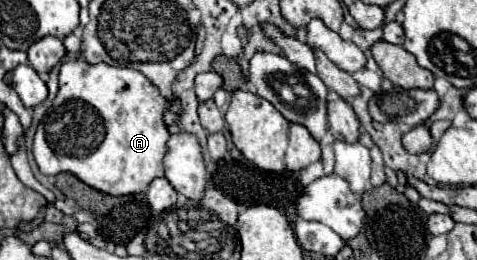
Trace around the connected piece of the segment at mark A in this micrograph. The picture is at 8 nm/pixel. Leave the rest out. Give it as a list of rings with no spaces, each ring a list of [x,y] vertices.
[[[80,58],[64,62],[54,106],[34,136],[34,160],[46,176],[70,172],[110,196],[146,192],[154,178],[164,176],[162,158],[170,138],[162,120],[164,110],[180,114],[180,102],[166,102],[138,70],[104,62],[88,64]]]

